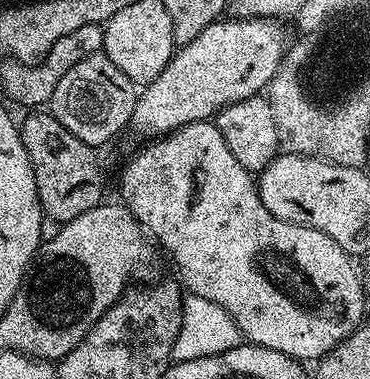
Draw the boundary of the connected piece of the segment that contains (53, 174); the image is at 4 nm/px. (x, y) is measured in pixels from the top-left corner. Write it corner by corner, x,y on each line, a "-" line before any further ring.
36,109
19,124
22,145
30,165
34,169
34,181
40,198
40,209
45,216
59,225
74,221
82,213
94,209
105,202
104,175
100,172
100,163
96,160
97,152
88,147
70,129
66,129
52,114
44,109

